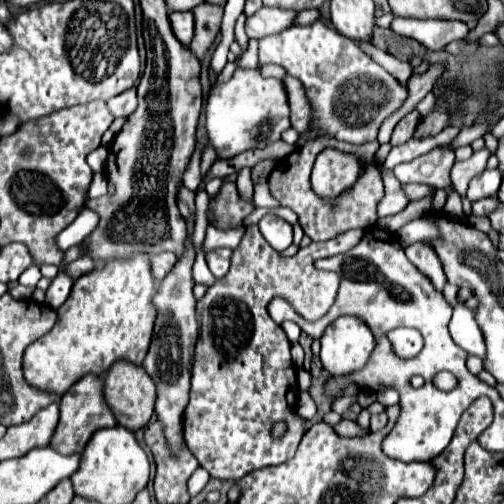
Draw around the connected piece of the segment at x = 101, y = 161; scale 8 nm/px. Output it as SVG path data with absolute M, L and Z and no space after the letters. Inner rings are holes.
M99 146L96 150L92 151L90 156L88 156L90 168L92 168L94 172L100 172L100 170L104 168L104 164L106 164L106 156L108 156L108 150L106 150L104 146Z

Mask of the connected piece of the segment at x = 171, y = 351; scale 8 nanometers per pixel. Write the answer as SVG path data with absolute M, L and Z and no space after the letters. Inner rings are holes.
M194 214L186 220L188 226L188 238L184 246L184 256L176 260L174 268L170 274L160 282L152 304L156 308L156 322L154 322L154 332L152 332L152 344L144 360L144 370L156 384L156 416L164 422L164 434L172 450L180 448L182 436L180 436L180 424L182 424L182 414L188 404L188 392L190 392L190 370L192 370L192 356L194 356L194 346L198 338L198 320L196 320L196 298L192 294L194 288L194 278L192 278L192 264L194 264L194 244L192 244L192 234L194 234Z

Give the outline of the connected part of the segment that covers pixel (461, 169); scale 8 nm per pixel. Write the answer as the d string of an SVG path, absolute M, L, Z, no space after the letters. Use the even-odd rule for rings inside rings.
M484 148L480 152L474 152L470 160L466 162L456 162L454 168L452 168L452 184L456 188L456 192L466 198L466 188L468 188L468 182L478 176L480 172L486 170L486 160L488 160L490 152Z

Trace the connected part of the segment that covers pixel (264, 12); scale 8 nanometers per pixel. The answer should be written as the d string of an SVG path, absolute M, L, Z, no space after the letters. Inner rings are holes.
M260 8L254 16L246 20L248 38L262 38L274 32L282 32L284 28L292 26L292 18L296 12L276 10L276 8Z

